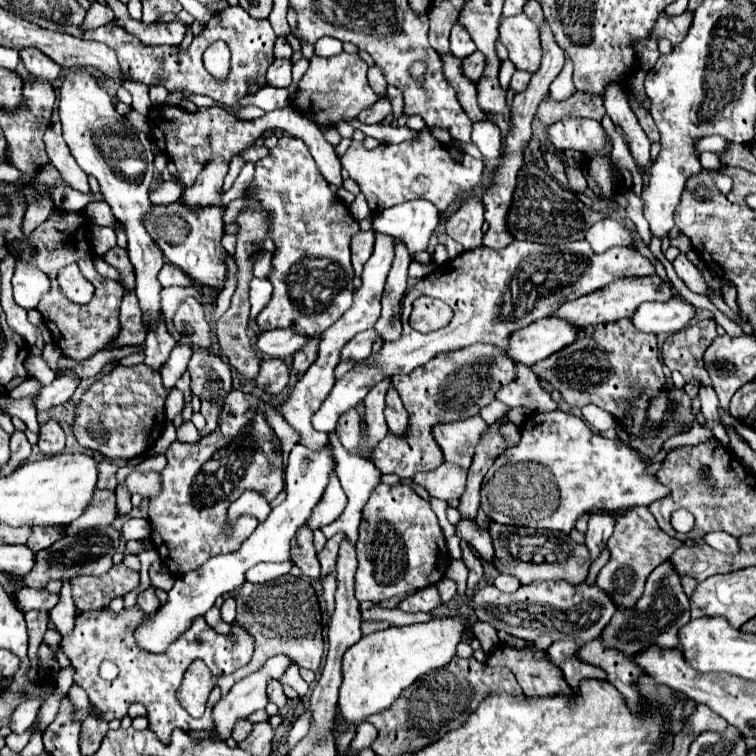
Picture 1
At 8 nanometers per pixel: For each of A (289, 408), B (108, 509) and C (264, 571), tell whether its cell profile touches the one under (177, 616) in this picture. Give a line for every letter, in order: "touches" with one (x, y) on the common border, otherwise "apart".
A: touches (313, 449)
B: apart
C: touches (264, 562)

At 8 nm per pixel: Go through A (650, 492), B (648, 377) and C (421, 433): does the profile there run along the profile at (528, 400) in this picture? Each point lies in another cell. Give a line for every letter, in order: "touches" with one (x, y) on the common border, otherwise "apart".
A: touches (544, 412)
B: touches (535, 374)
C: touches (510, 383)

